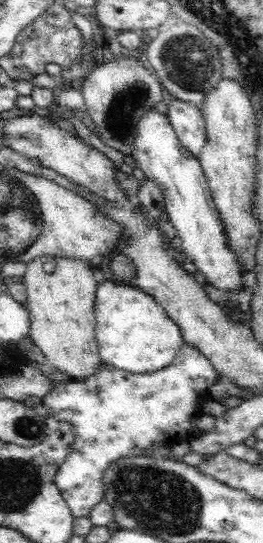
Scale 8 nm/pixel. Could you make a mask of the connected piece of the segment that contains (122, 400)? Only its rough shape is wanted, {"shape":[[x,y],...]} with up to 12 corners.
{"shape":[[184,343],[169,366],[105,365],[52,387],[74,428],[55,486],[73,518],[103,501],[103,470],[191,442],[215,384]]}

